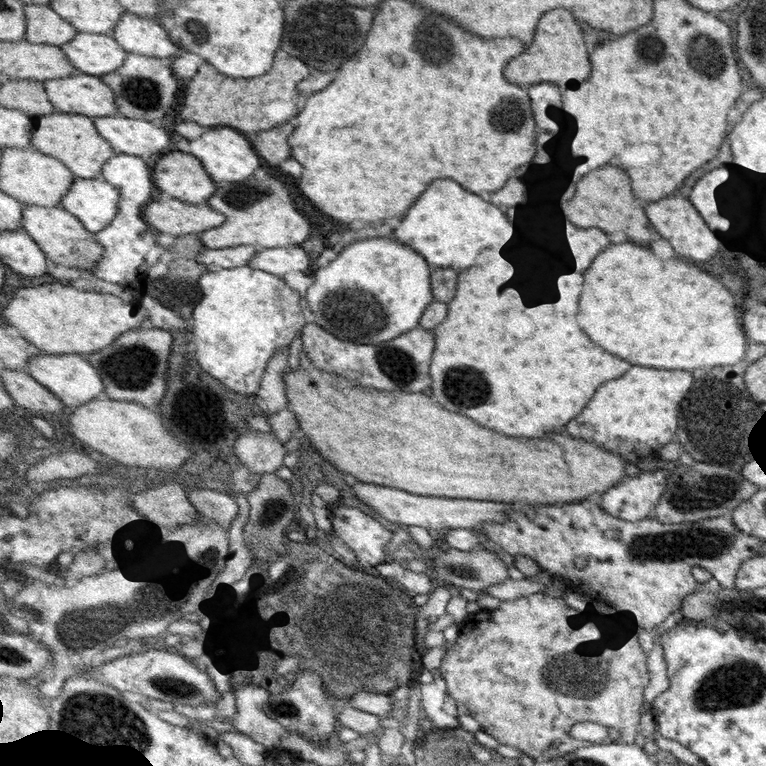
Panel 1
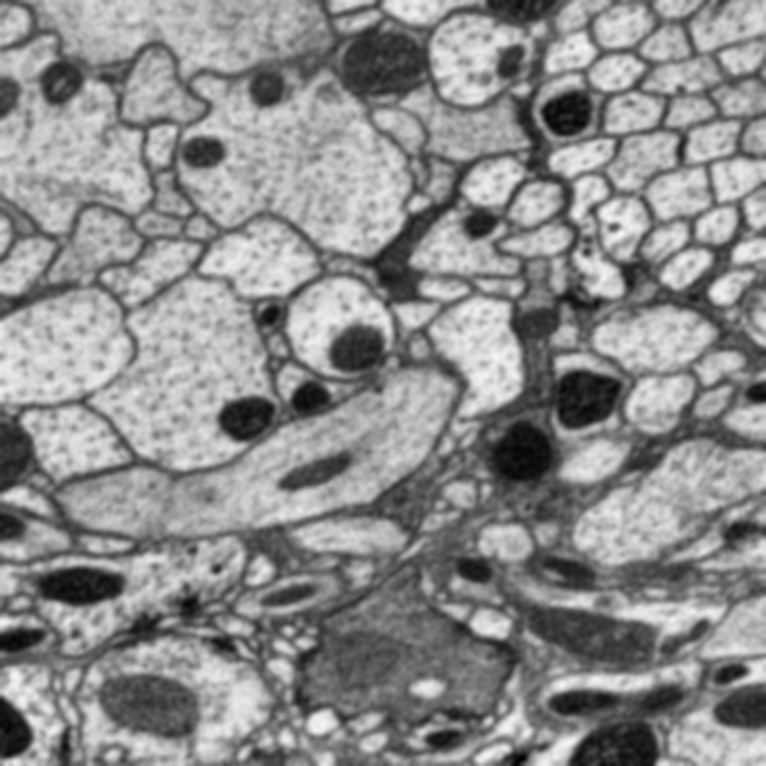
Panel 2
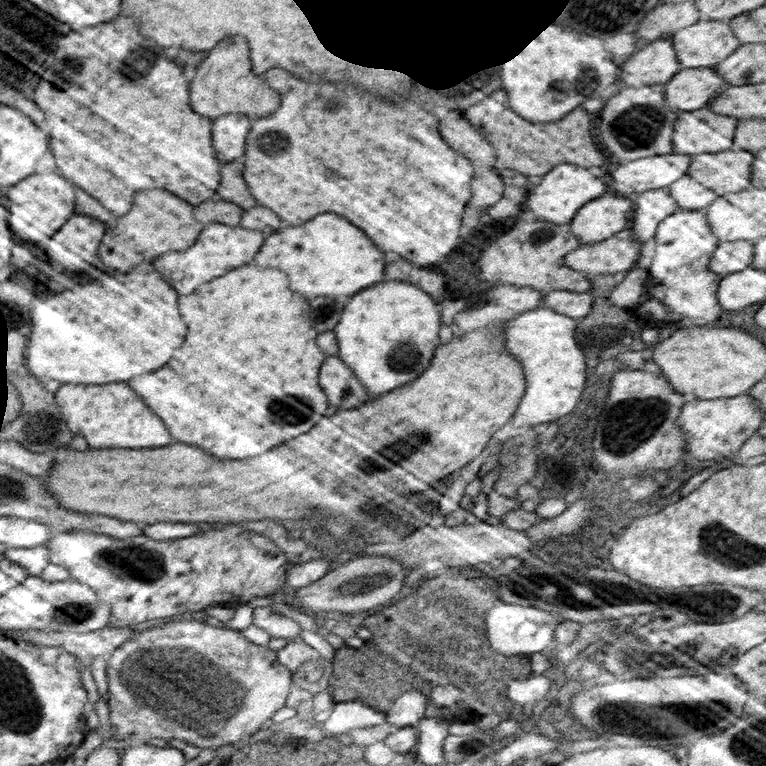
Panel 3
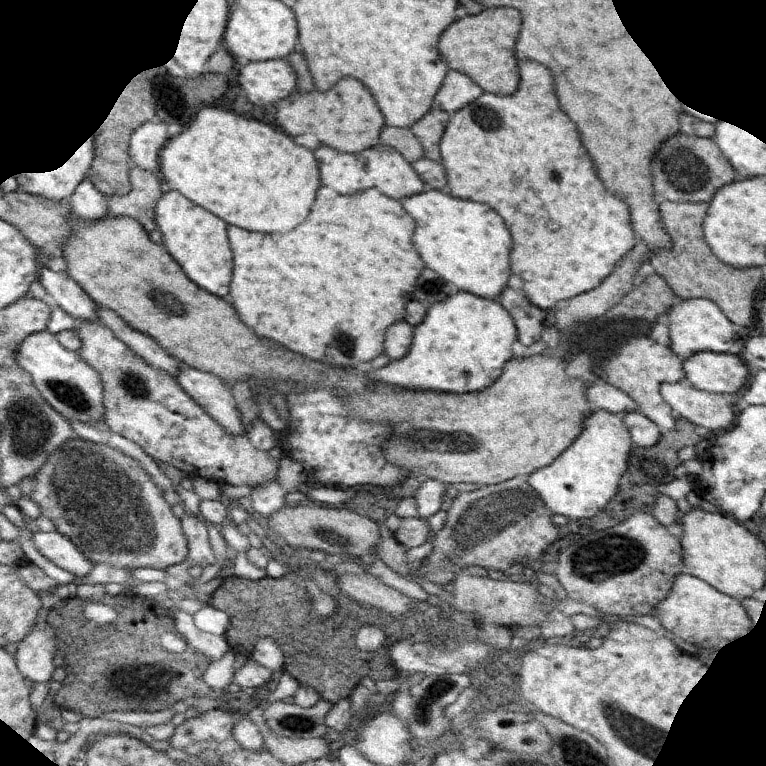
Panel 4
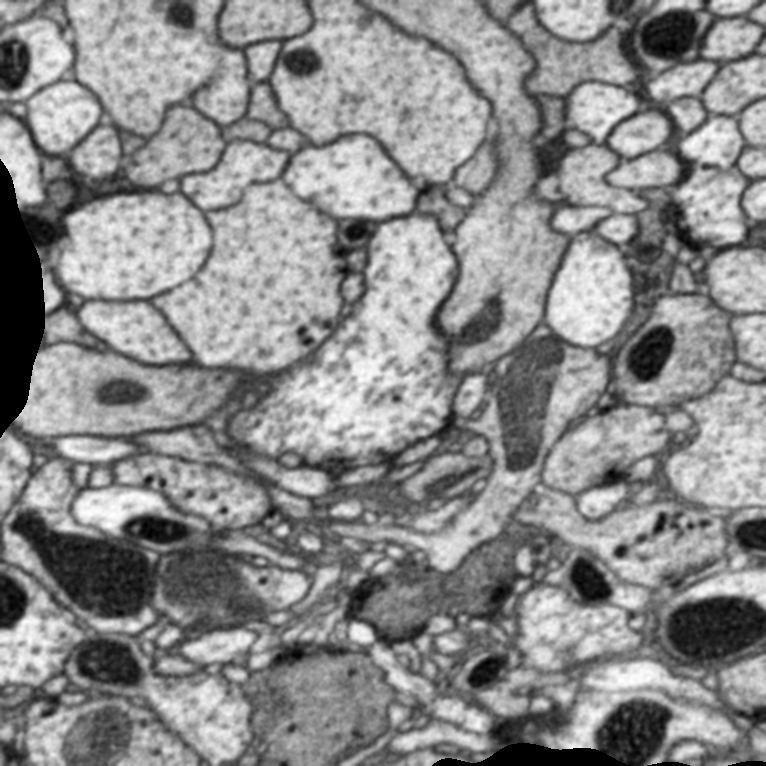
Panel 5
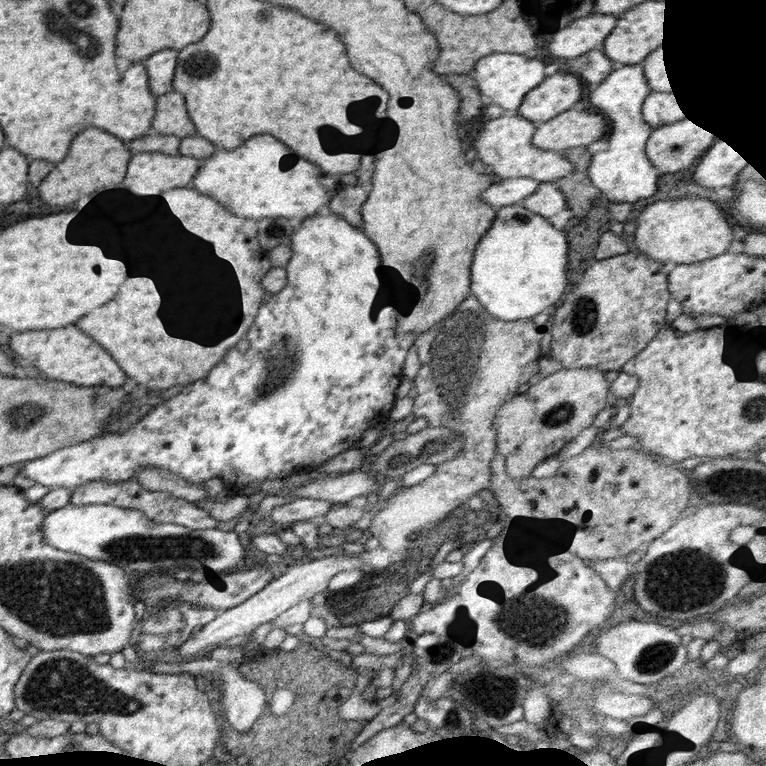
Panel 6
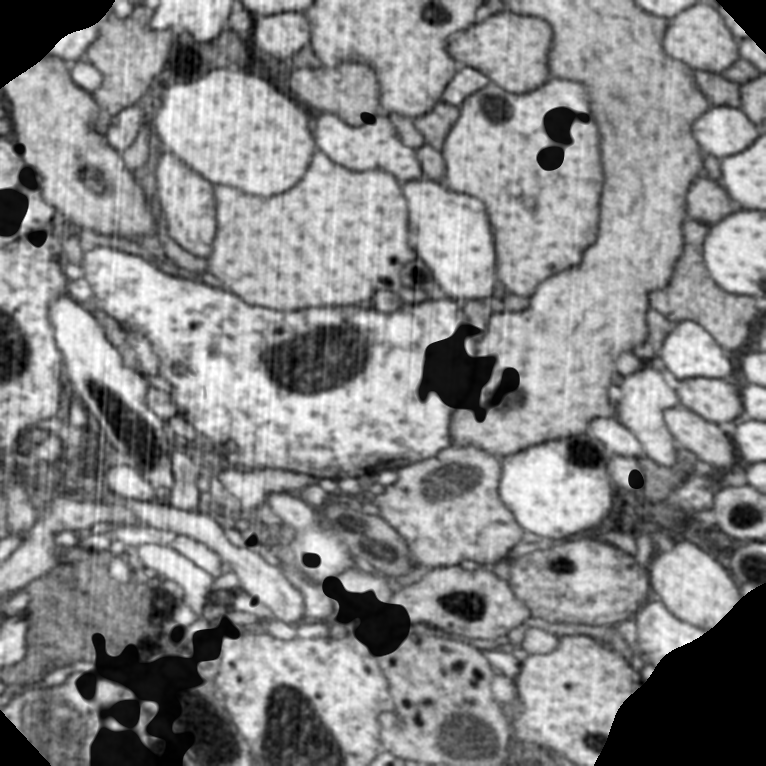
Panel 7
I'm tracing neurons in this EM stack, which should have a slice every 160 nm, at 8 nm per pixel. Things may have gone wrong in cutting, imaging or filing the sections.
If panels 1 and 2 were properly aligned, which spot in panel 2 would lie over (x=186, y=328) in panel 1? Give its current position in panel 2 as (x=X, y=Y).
(x=522, y=356)

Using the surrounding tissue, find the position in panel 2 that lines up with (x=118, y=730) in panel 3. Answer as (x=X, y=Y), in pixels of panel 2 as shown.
(x=104, y=751)

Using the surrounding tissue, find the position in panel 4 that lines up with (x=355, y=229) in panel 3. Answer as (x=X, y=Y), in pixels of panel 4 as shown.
(x=501, y=232)

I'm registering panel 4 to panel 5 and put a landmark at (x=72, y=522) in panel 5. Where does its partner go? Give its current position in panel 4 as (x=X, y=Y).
(x=36, y=367)

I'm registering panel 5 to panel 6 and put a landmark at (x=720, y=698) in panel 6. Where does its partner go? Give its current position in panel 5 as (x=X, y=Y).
(x=754, y=746)

